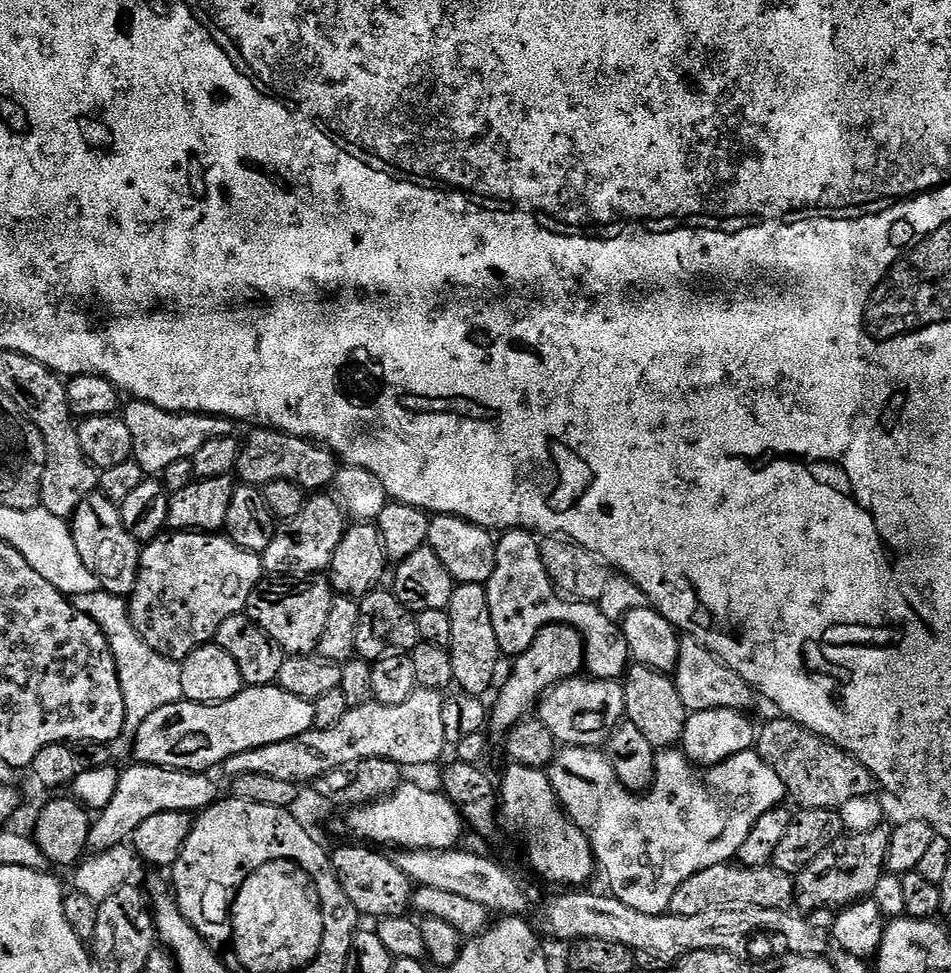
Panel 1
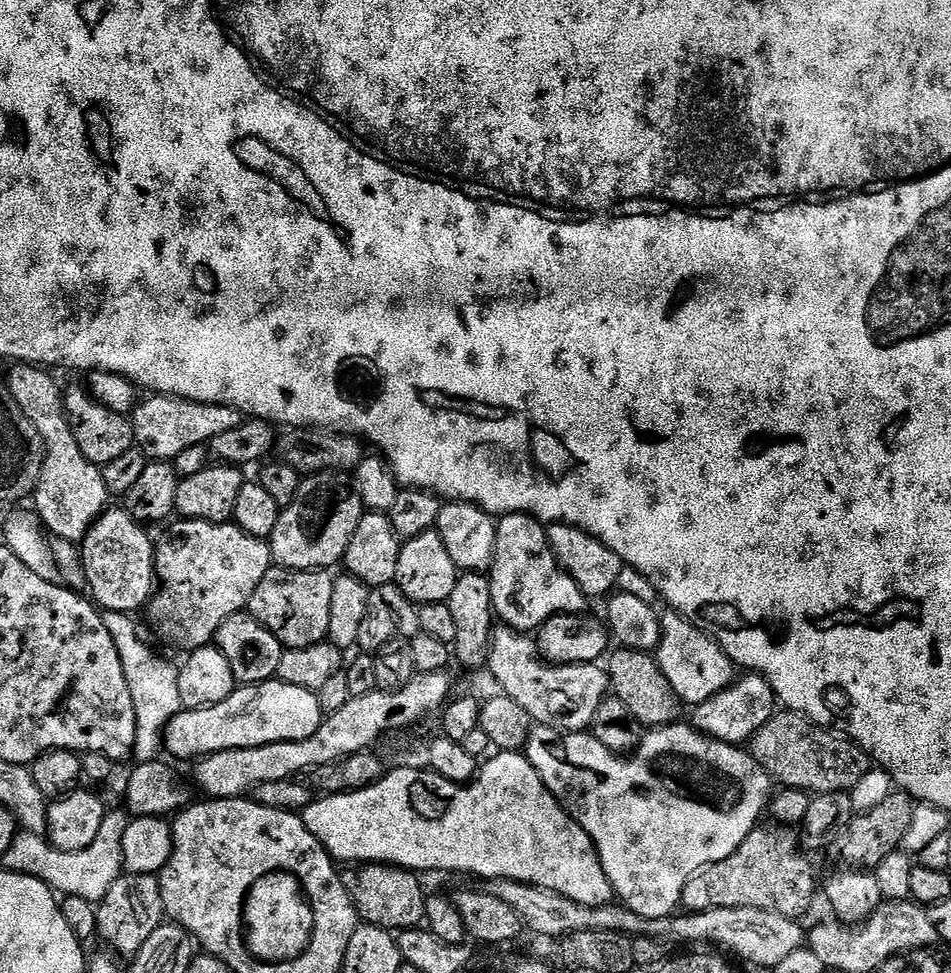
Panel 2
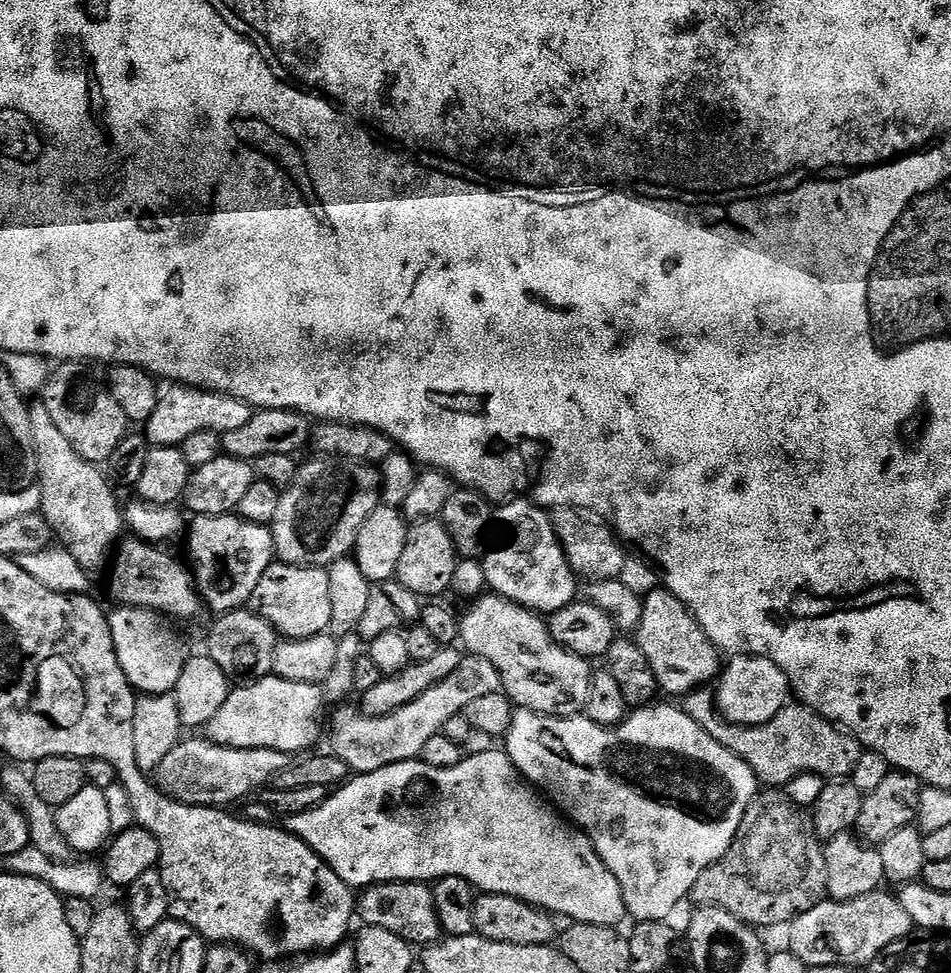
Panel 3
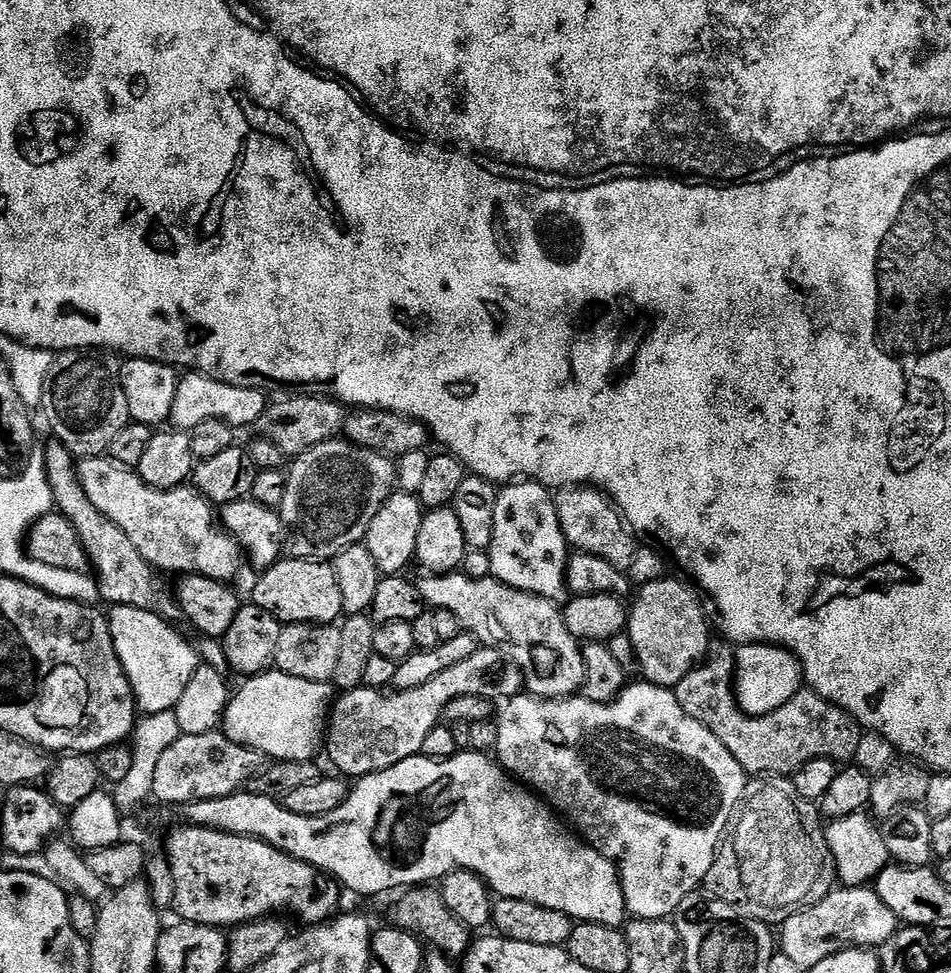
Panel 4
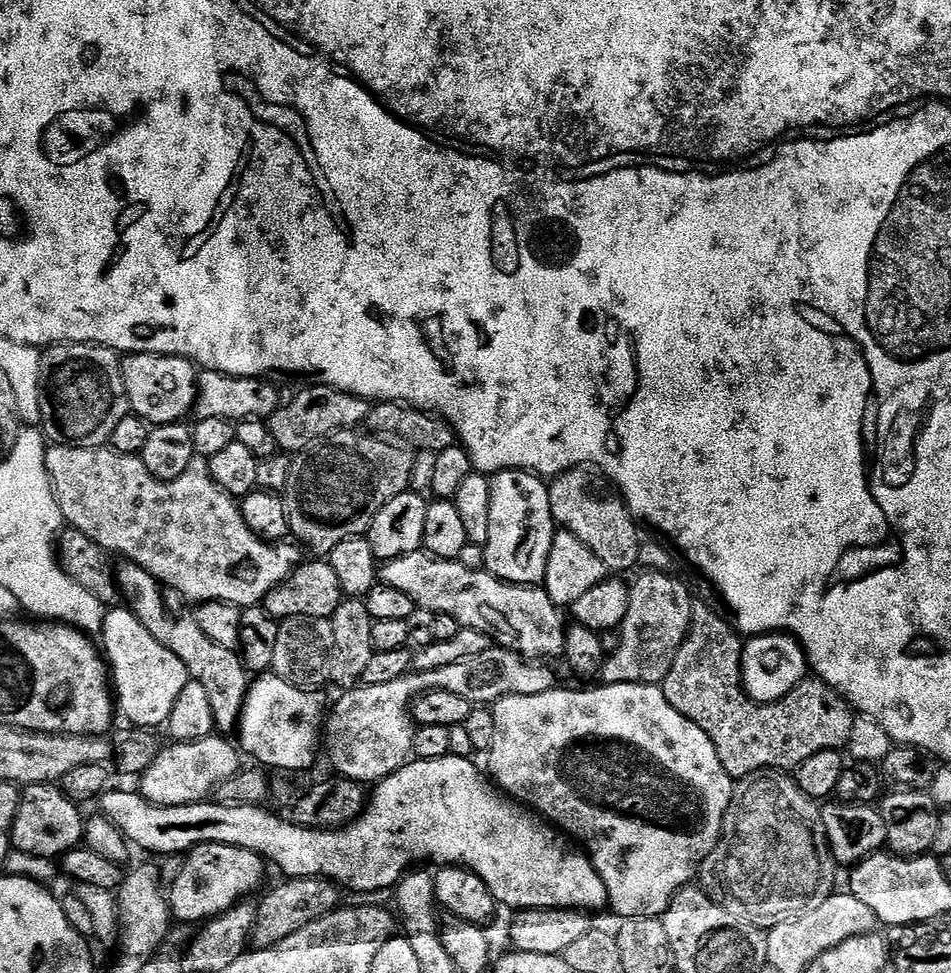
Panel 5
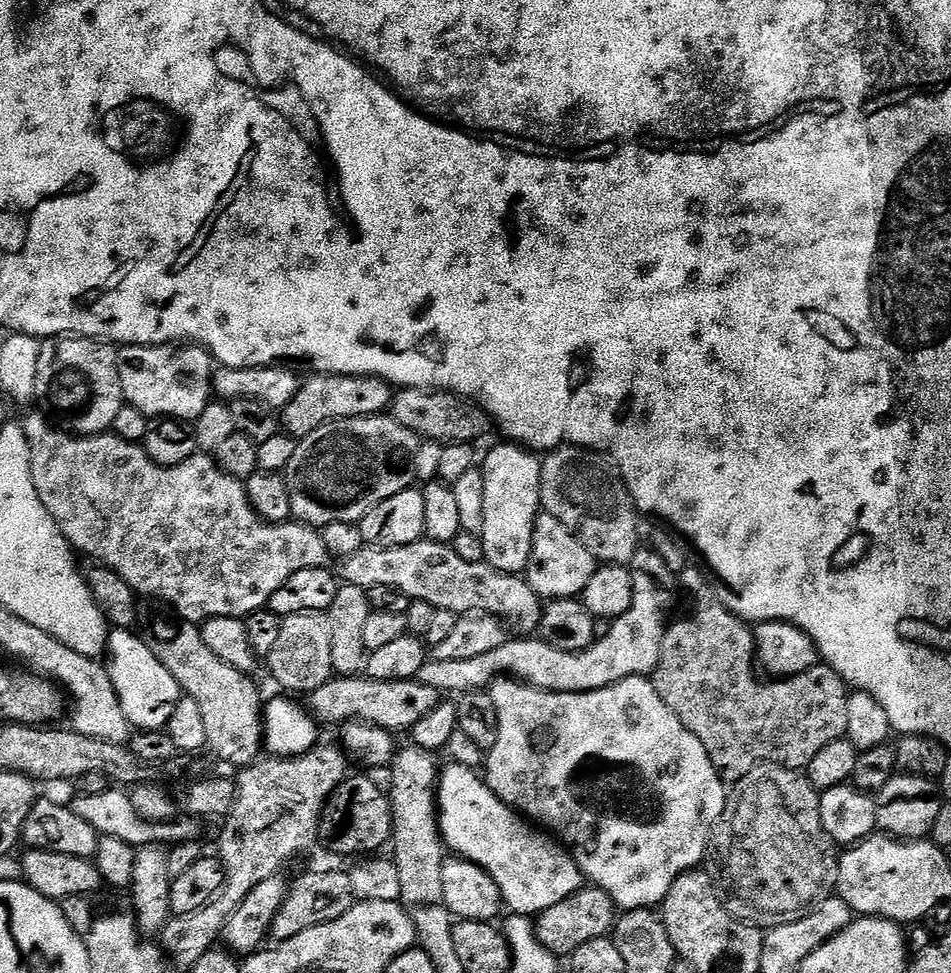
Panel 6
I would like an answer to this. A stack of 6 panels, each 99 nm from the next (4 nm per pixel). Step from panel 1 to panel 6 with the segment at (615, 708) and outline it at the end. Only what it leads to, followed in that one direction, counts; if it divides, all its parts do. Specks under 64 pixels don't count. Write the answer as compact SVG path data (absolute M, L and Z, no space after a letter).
M427 538L414 542L413 544L407 544L406 546L394 546L393 548L378 548L375 546L365 546L356 551L352 556L343 557L342 564L344 564L344 576L342 572L342 580L345 584L353 584L359 588L365 590L373 588L375 584L378 586L394 586L398 590L402 590L402 594L406 594L412 601L421 600L424 603L429 603L434 609L442 609L446 611L452 611L457 614L464 614L471 610L476 614L487 614L490 616L499 616L501 620L507 622L513 629L516 628L517 633L520 634L532 634L540 627L540 614L542 611L541 597L537 596L536 591L528 585L527 579L523 575L513 574L510 572L498 572L495 568L491 568L488 563L475 564L474 562L465 562L463 558L458 558L458 554L453 548L446 544L439 544L433 540Z

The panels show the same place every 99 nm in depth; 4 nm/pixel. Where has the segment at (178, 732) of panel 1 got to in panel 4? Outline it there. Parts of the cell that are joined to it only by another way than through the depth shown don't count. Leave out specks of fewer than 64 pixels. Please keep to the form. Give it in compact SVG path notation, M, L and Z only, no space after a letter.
M275 670L249 677L243 684L229 701L222 721L223 735L235 744L270 756L273 761L309 763L323 747L326 713L335 697L335 687L328 682L310 682Z

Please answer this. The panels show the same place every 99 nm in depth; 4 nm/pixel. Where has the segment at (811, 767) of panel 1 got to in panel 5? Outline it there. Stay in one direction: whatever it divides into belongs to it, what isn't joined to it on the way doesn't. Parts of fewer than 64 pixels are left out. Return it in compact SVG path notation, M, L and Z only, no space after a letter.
M693 603L688 633L662 685L666 702L670 702L678 714L690 718L694 726L702 726L702 730L706 730L710 742L714 742L714 750L718 750L718 758L722 758L726 774L733 778L747 778L765 770L795 770L802 762L806 762L806 758L822 750L843 749L850 738L854 715L848 703L830 685L818 678L806 678L778 702L759 704L750 699L744 692L744 683L740 677L744 645L741 633L729 621L727 624L710 605Z

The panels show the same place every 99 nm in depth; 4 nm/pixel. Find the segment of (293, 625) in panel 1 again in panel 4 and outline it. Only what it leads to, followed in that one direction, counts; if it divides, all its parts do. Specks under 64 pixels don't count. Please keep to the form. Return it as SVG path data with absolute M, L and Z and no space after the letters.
M280 558L275 564L263 569L259 575L252 588L251 603L279 620L281 625L335 625L341 619L344 612L342 593L338 591L338 578L334 578L331 563Z

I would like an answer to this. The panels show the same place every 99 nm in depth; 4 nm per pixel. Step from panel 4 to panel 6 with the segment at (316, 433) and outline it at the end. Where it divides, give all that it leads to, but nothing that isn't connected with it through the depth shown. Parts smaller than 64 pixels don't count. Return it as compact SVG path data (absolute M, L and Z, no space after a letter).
M323 374L309 375L309 380L305 379L300 385L300 389L294 394L294 398L290 398L290 402L282 409L282 428L287 435L293 438L309 436L314 434L314 430L318 430L318 426L326 426L335 420L345 420L346 418L354 418L355 416L378 416L387 413L392 407L392 397L394 395L393 385L388 384L382 378L377 376L325 376Z

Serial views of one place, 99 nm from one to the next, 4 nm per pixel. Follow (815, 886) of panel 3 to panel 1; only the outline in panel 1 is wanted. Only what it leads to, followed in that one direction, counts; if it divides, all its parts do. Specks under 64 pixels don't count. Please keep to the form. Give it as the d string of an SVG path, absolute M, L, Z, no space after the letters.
M739 862L710 866L694 878L686 878L674 898L670 898L668 911L674 914L702 914L706 910L730 910L731 908L765 908L785 910L793 907L796 899L796 882L791 875L773 866L746 868Z

